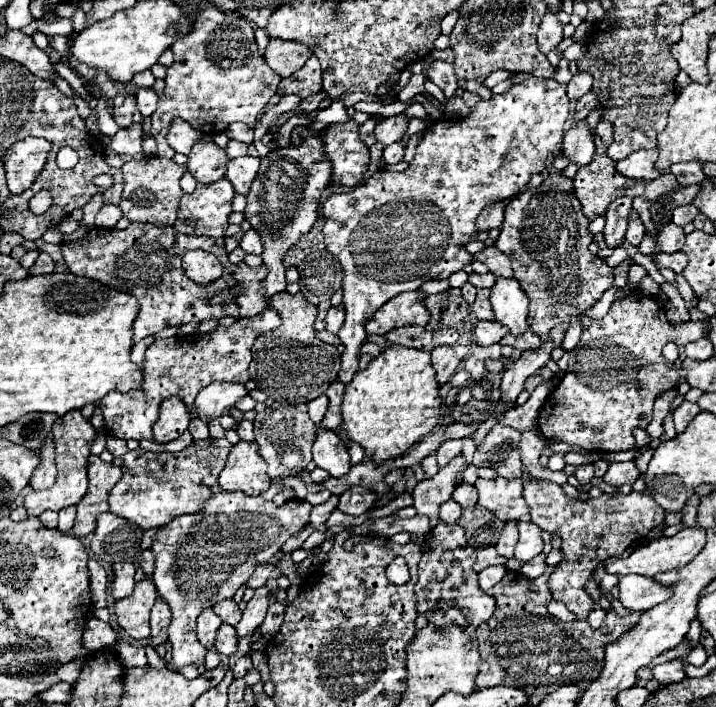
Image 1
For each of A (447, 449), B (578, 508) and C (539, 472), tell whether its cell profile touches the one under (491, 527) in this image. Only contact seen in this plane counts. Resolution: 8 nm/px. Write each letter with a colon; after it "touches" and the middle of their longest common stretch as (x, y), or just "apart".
A: apart
B: apart
C: apart

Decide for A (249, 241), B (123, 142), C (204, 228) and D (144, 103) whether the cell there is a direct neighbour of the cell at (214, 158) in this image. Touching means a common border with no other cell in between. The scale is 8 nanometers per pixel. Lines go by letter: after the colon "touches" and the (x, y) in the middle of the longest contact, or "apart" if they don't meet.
A: apart
B: apart
C: touches (210, 182)
D: apart

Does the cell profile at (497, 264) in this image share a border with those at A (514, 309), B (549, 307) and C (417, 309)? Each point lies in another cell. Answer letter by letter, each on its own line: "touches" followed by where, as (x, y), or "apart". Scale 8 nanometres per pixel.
A: touches (503, 276)
B: touches (506, 256)
C: apart

